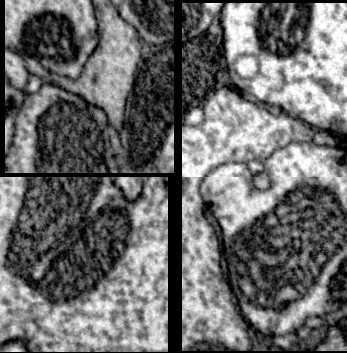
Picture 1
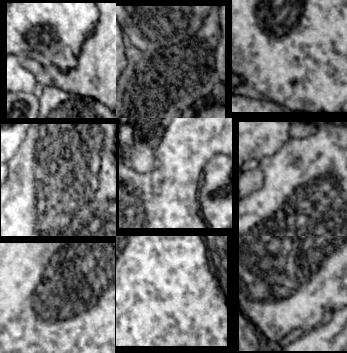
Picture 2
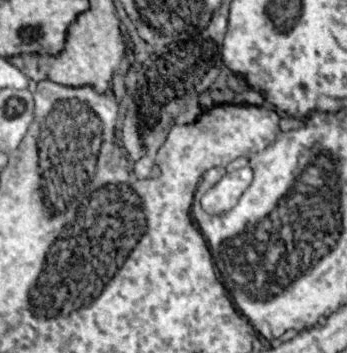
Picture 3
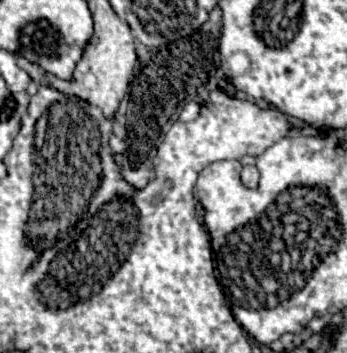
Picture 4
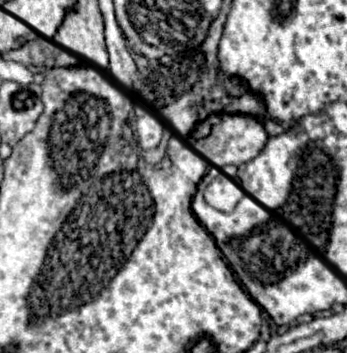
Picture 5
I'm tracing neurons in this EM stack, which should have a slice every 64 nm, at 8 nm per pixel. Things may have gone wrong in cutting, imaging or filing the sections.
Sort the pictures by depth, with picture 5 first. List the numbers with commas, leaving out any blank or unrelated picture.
5, 3, 2, 4, 1

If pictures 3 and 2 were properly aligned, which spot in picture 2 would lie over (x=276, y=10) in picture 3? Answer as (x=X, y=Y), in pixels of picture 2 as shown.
(x=276, y=4)

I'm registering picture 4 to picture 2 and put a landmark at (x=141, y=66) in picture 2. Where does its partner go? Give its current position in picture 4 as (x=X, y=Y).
(x=148, y=60)

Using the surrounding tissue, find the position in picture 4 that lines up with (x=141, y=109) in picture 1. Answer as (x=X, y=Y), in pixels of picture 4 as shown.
(x=137, y=113)

